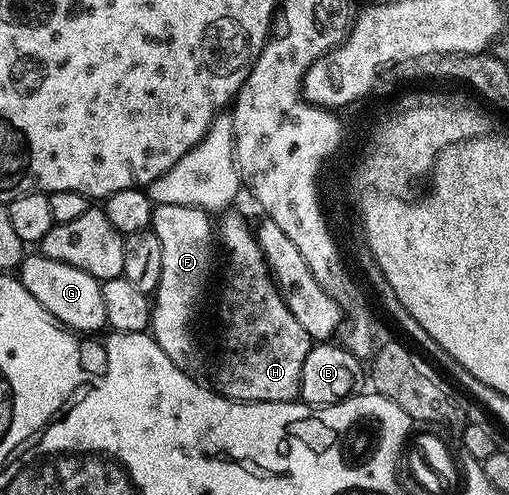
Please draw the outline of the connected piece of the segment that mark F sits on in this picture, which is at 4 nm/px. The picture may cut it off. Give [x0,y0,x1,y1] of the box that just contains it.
[150,204,214,366]

